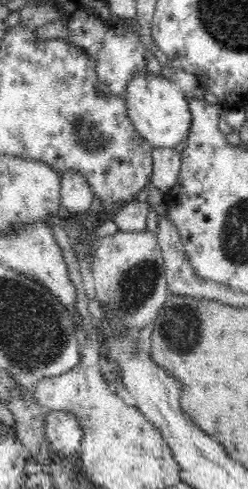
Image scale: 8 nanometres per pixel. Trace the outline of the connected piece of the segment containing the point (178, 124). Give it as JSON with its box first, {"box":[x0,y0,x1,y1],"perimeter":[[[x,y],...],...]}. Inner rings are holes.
{"box":[123,73,192,148],"perimeter":[[[137,73],[129,83],[123,98],[127,100],[127,114],[142,138],[154,148],[174,148],[180,141],[185,141],[190,131],[192,114],[184,91],[156,73]]]}

